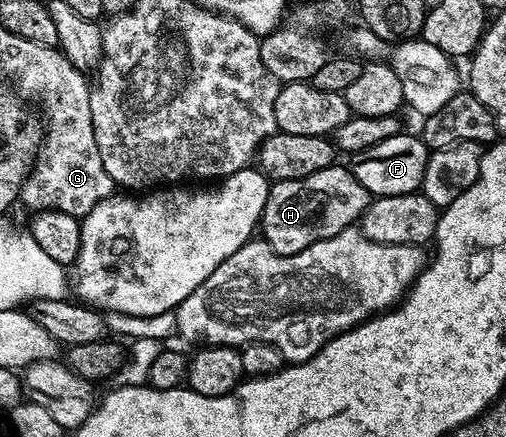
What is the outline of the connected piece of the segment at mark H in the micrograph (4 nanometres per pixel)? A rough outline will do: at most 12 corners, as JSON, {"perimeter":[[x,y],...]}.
{"perimeter":[[352,169],[271,184],[261,236],[292,256],[341,234],[373,196]]}

